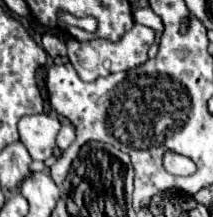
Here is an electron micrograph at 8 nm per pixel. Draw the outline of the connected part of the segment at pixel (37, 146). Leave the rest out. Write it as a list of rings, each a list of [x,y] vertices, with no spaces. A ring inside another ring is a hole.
[[[39,113],[39,115],[25,115],[19,119],[19,135],[21,143],[29,149],[31,157],[37,161],[45,161],[53,155],[55,137],[61,129],[57,117]]]

